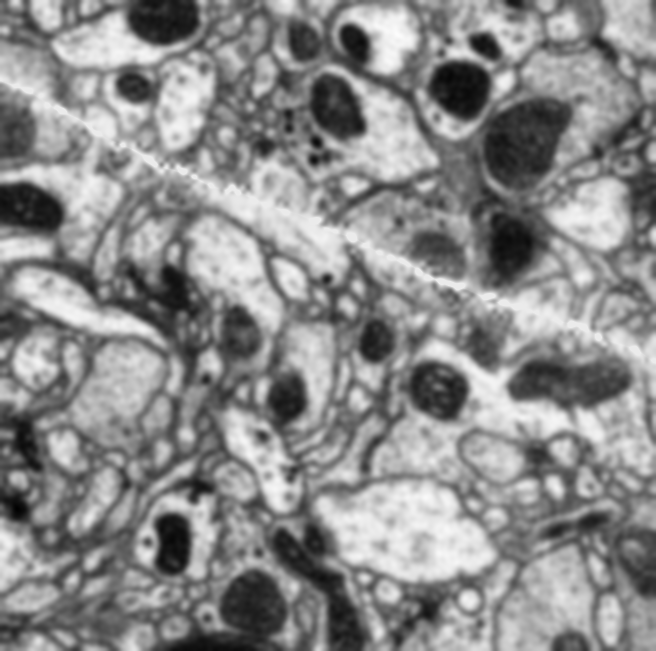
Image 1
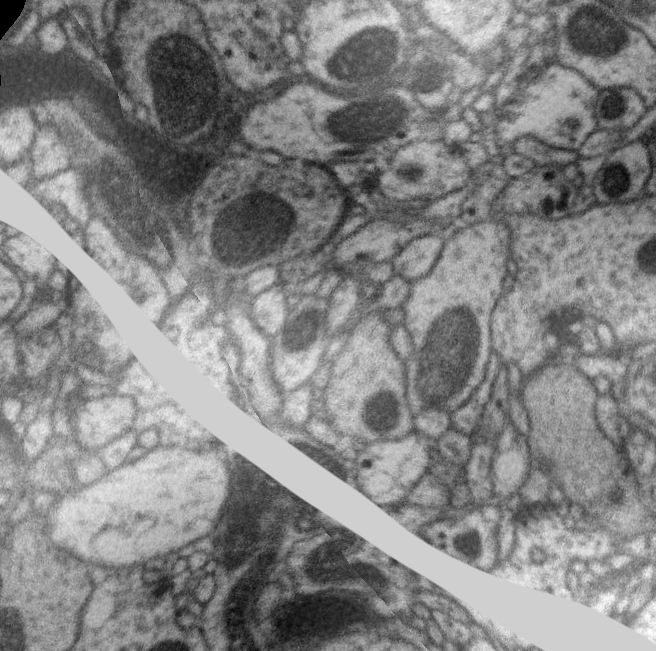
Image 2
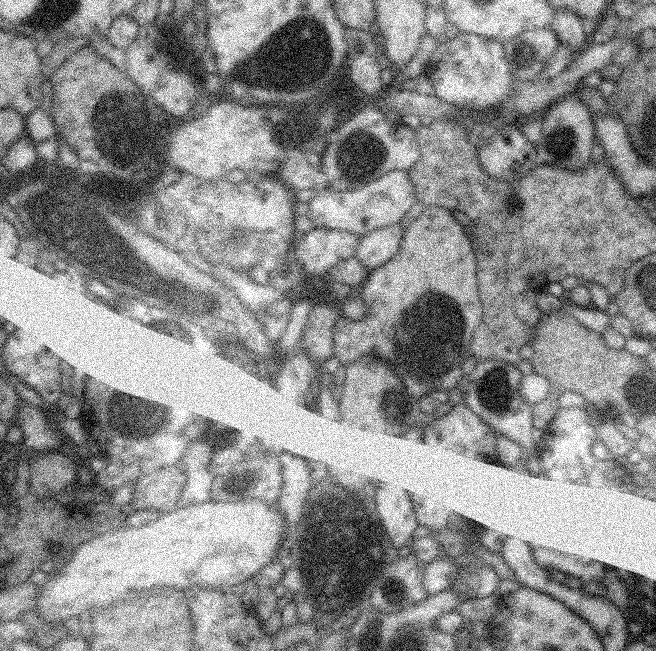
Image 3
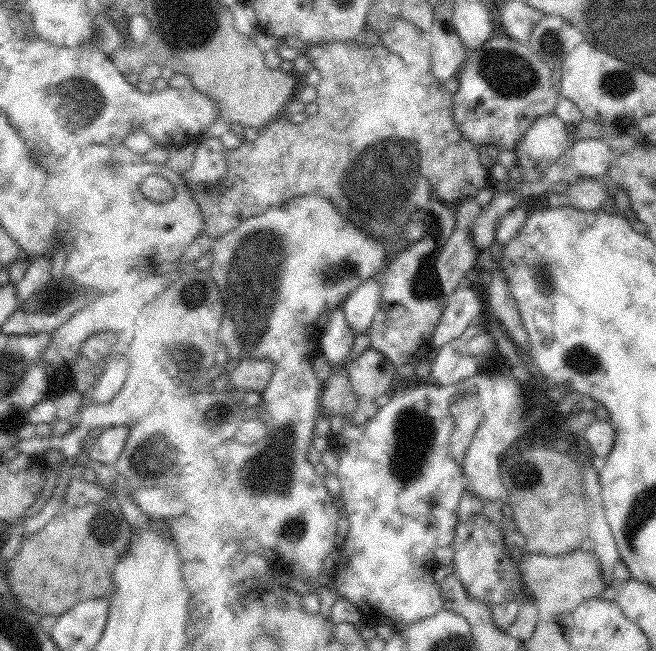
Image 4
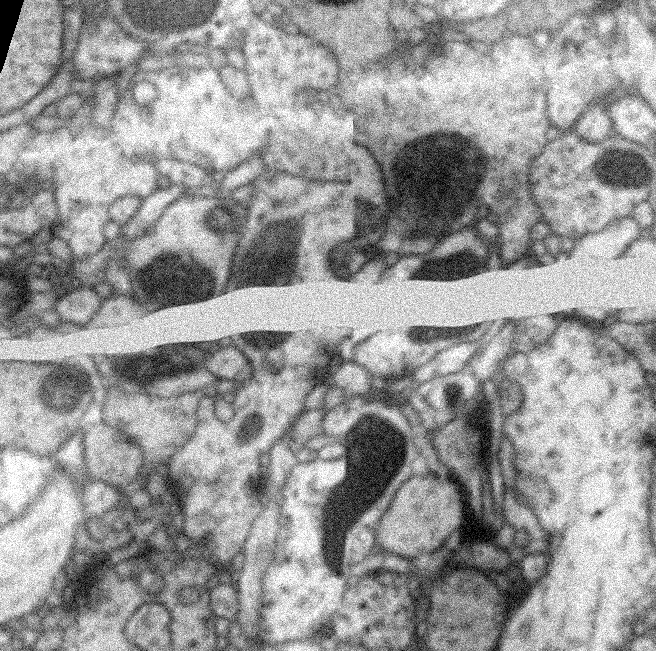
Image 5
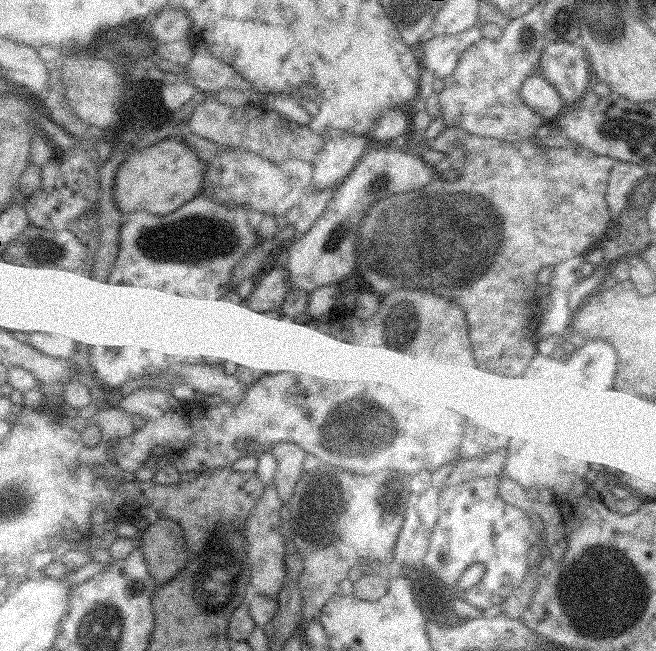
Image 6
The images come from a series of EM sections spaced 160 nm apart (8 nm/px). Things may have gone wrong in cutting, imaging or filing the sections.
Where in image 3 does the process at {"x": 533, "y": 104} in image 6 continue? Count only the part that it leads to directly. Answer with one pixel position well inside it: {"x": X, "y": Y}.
{"x": 638, "y": 180}

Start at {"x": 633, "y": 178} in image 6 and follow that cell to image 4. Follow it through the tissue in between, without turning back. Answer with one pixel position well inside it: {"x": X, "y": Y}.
{"x": 406, "y": 3}

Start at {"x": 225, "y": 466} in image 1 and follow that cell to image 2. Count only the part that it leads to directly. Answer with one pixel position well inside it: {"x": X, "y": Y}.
{"x": 429, "y": 493}

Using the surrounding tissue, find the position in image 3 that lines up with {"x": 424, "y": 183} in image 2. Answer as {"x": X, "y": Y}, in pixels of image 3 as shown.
{"x": 374, "y": 166}

